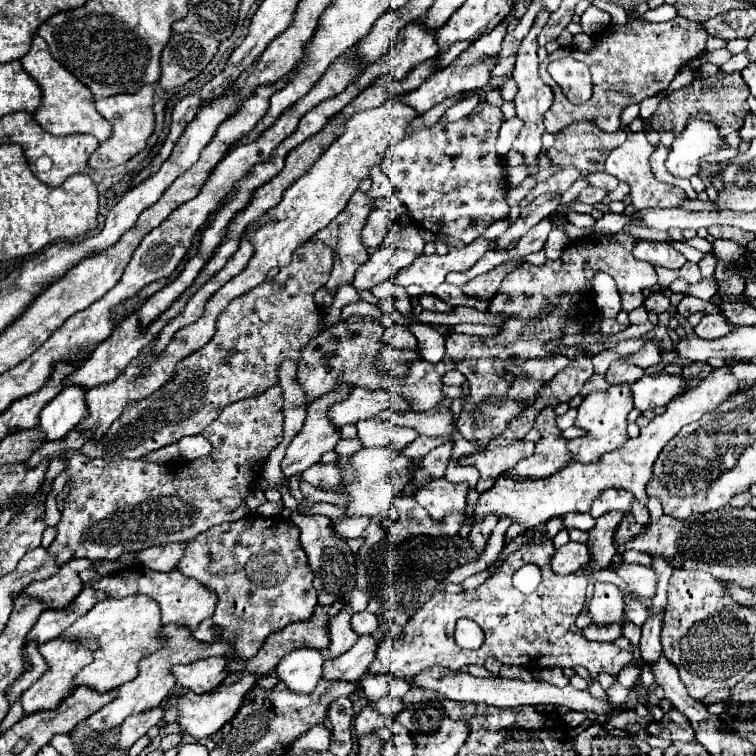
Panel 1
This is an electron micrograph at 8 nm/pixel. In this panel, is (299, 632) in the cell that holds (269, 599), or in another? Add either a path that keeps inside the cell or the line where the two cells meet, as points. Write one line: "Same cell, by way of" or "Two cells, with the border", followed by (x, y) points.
Two cells, with the border (250, 659), (260, 651), (260, 647), (262, 647), (264, 641), (270, 635), (281, 631), (292, 623), (310, 619), (314, 614), (314, 609), (319, 604)

